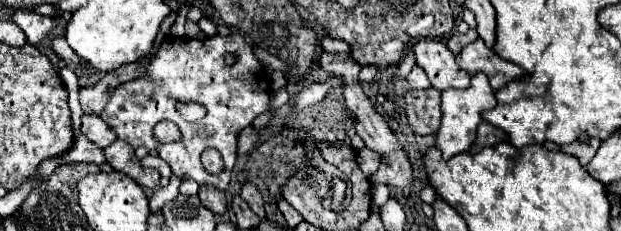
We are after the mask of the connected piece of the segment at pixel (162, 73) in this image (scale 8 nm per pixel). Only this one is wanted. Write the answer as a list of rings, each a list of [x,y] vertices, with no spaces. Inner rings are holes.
[[[233,33],[229,37],[219,37],[217,35],[217,37],[203,39],[203,41],[201,39],[187,39],[187,37],[175,37],[175,39],[185,39],[185,41],[167,41],[167,43],[163,43],[161,49],[157,51],[157,55],[153,57],[153,61],[147,65],[143,77],[127,81],[127,83],[123,83],[123,85],[119,85],[115,89],[115,93],[109,99],[107,107],[103,109],[101,117],[117,133],[117,137],[123,139],[123,141],[127,141],[129,145],[133,145],[133,147],[143,145],[147,149],[155,149],[161,155],[161,159],[165,159],[171,165],[171,171],[175,175],[179,175],[179,179],[191,177],[199,185],[211,185],[211,187],[215,187],[219,191],[225,191],[227,185],[229,185],[229,179],[231,179],[231,169],[235,165],[235,157],[237,157],[235,155],[237,133],[241,129],[249,127],[257,115],[261,115],[261,113],[265,113],[269,109],[269,99],[271,99],[269,97],[269,83],[263,77],[263,69],[261,69],[259,61],[255,59],[251,47],[247,45],[247,41],[243,39],[243,35],[239,35],[239,33]],[[227,53],[231,53],[235,57],[235,63],[231,63],[231,65],[225,63],[225,55]],[[177,101],[203,101],[203,105],[207,105],[207,123],[193,125],[193,123],[181,119],[179,113],[175,111],[175,103]],[[163,119],[169,119],[169,121],[173,121],[173,123],[179,125],[181,135],[183,135],[179,143],[173,143],[173,145],[159,145],[159,143],[155,143],[155,139],[153,139],[153,127],[155,127],[155,123],[159,123]],[[207,147],[213,147],[213,149],[217,149],[223,155],[225,169],[219,175],[207,173],[203,169],[203,165],[201,165],[201,153]]]

